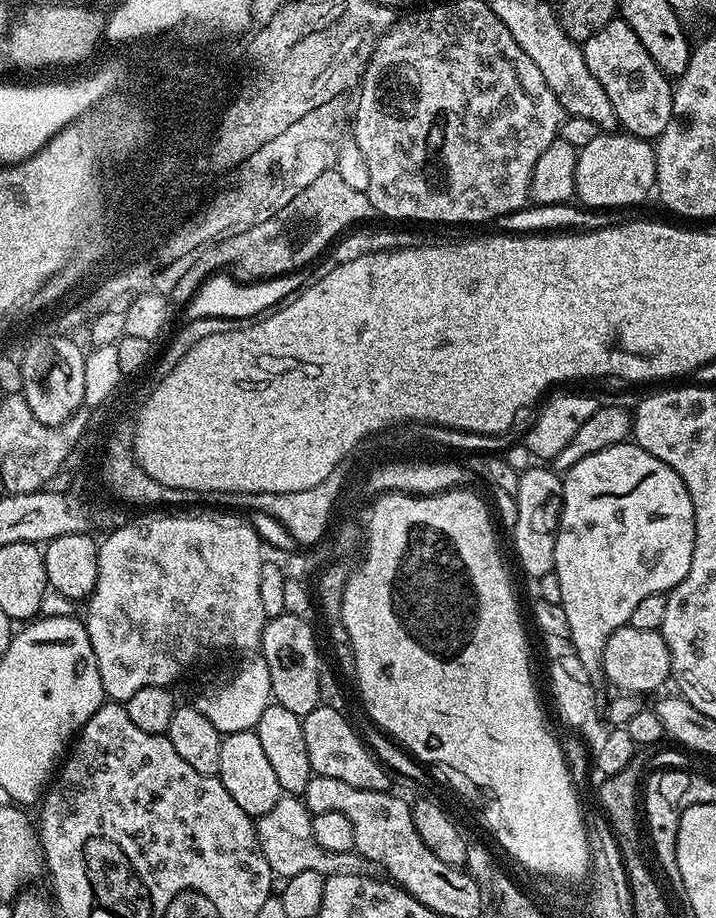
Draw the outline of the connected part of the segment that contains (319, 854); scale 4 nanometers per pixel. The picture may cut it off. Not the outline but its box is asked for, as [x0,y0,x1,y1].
[255,794,370,878]

